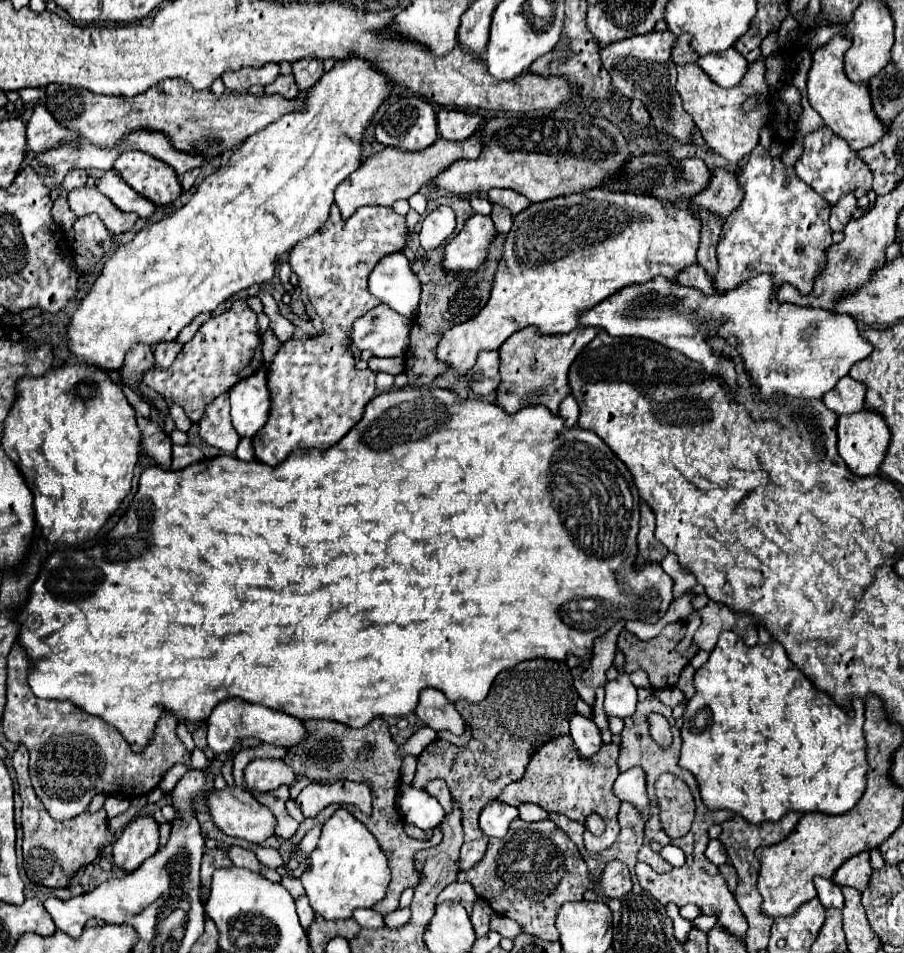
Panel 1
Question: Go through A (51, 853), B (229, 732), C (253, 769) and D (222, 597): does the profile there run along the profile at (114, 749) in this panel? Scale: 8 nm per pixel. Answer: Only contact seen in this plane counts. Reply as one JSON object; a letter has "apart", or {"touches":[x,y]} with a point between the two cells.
{"A":{"touches":[38,796]},"B":"apart","C":"apart","D":{"touches":[88,712]}}

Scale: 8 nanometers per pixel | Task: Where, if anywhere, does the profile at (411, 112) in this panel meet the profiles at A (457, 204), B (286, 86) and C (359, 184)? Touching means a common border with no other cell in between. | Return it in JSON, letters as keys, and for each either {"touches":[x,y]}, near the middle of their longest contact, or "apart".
{"A":"apart","B":"apart","C":{"touches":[411,151]}}

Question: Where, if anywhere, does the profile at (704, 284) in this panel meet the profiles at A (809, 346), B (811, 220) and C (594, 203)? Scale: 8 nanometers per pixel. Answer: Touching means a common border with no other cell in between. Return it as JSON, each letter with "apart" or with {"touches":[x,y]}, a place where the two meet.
{"A":{"touches":[695,289]},"B":{"touches":[713,285]},"C":{"touches":[683,269]}}

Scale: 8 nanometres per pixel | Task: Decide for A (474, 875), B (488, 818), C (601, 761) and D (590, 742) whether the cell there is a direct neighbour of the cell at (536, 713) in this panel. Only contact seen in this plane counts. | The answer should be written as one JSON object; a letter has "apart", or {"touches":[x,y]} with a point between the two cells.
{"A":{"touches":[481,857]},"B":{"touches":[479,817]},"C":{"touches":[529,760]},"D":{"touches":[568,723]}}

